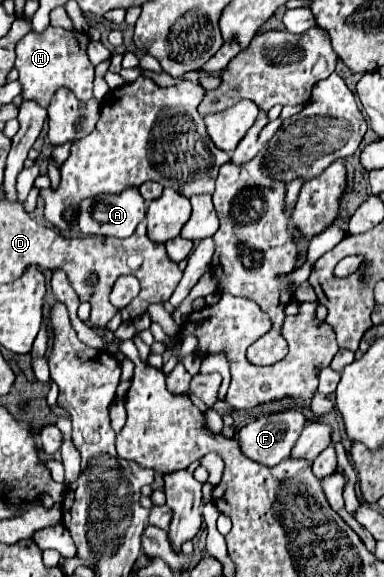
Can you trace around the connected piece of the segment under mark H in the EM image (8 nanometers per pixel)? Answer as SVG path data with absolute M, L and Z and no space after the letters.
M48 27L42 33L28 33L16 45L16 69L20 73L18 81L24 87L24 97L38 101L44 109L50 105L52 95L60 87L68 87L80 101L88 101L92 97L92 81L94 81L94 65L86 55L86 47L90 37L78 31L66 31Z

